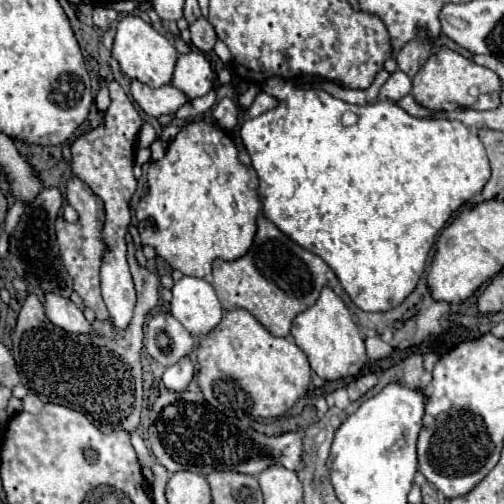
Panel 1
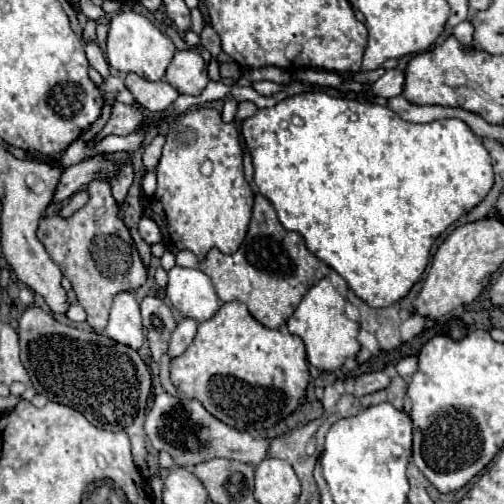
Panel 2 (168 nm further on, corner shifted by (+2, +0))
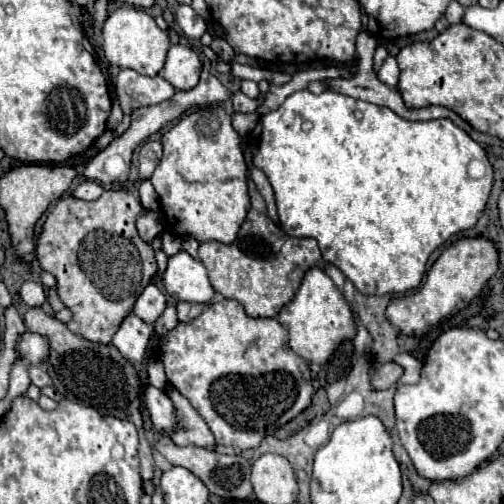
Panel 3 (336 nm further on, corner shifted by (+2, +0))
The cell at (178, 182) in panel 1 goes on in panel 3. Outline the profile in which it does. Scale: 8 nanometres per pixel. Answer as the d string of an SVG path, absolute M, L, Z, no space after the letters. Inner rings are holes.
M209 106L197 110L181 118L171 130L167 130L161 138L161 144L163 144L163 158L159 160L151 176L151 184L161 200L171 230L181 237L185 237L185 234L195 236L199 242L217 240L223 244L231 244L249 210L247 166L241 152L239 134L231 126L231 116L221 106Z

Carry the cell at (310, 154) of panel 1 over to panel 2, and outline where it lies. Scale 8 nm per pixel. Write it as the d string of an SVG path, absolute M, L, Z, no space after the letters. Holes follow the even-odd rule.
M303 92L303 94L281 100L273 108L263 108L255 116L243 120L241 132L243 132L243 138L251 152L251 158L253 158L253 168L255 168L253 184L257 186L257 192L273 204L283 228L299 232L303 236L309 252L315 254L319 260L323 260L329 268L337 270L347 280L347 284L355 292L355 296L361 298L371 308L387 308L387 306L399 302L413 288L413 284L421 278L421 274L429 262L429 250L431 250L435 238L447 226L451 226L459 216L463 216L473 206L477 206L493 186L491 156L485 150L485 146L481 144L481 140L461 120L435 120L435 122L427 122L427 124L413 124L413 122L403 120L391 108L379 106L375 102L335 98L335 96L329 96L327 92ZM293 118L301 118L303 124L295 126Z

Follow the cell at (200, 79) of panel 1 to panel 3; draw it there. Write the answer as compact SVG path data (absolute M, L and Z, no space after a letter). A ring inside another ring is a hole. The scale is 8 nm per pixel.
M171 44L163 66L163 78L173 84L175 90L191 90L197 86L201 74L199 56L183 44Z

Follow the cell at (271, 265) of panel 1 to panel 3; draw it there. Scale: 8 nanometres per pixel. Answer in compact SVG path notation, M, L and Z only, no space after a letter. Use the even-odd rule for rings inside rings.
M249 178L249 198L251 208L245 222L239 228L237 242L201 242L199 260L209 272L211 286L225 298L237 300L243 304L245 312L253 318L275 318L279 310L295 296L305 272L311 266L323 268L321 250L313 238L293 238L285 234L277 224L267 216L267 206L261 194L257 192L253 180Z

